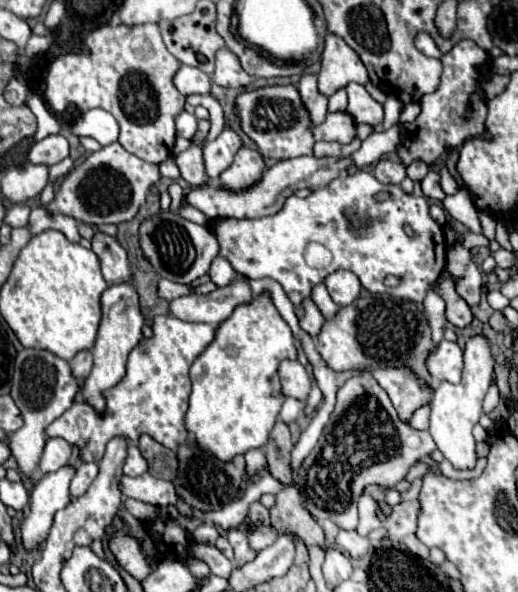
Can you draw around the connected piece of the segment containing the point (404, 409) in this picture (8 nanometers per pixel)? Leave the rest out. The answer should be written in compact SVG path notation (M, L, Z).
M379 368L373 370L375 380L389 394L397 416L401 422L409 422L413 412L431 402L433 388L429 384L421 384L415 378L413 370L407 368Z

